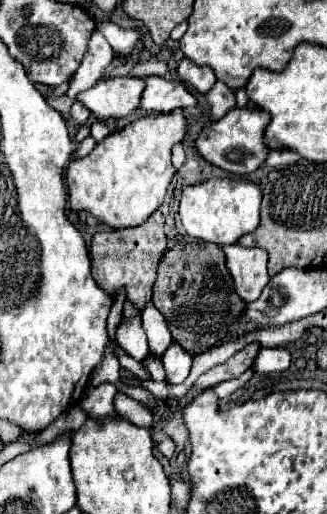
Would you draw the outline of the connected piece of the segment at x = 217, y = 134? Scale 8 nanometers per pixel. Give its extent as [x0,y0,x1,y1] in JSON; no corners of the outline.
[197,108,271,174]

